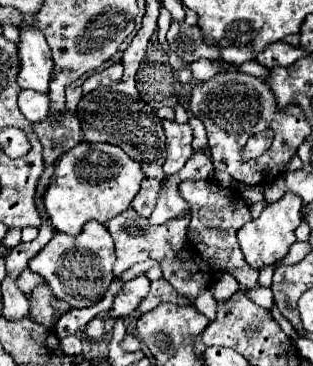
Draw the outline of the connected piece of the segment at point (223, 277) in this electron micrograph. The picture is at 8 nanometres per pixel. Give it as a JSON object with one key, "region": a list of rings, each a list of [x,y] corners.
{"region":[[[227,271],[219,273],[219,275],[215,277],[215,285],[211,287],[211,293],[213,293],[213,297],[215,297],[217,303],[227,301],[227,299],[229,299],[233,293],[237,293],[237,291],[239,291],[239,285],[237,285],[237,281],[235,281]]]}

